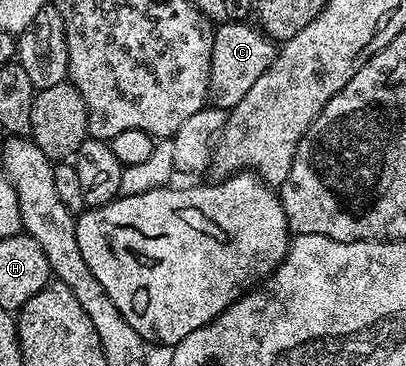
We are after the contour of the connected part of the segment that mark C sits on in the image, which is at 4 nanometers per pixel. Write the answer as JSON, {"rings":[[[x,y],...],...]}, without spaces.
{"rings":[[[223,21],[215,27],[213,37],[213,57],[211,58],[211,90],[209,99],[212,104],[230,109],[253,89],[257,77],[269,69],[269,65],[275,59],[276,44],[269,36],[264,35],[258,26],[247,21]]]}

